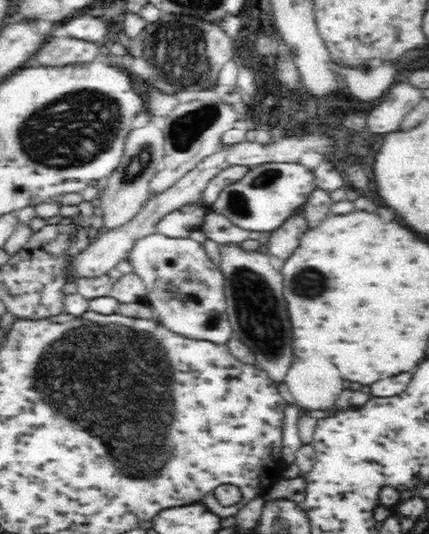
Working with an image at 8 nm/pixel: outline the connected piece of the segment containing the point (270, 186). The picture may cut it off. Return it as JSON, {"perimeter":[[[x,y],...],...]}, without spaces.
{"perimeter":[[[267,163],[249,168],[237,183],[229,183],[216,196],[211,210],[223,214],[237,228],[249,232],[273,232],[299,211],[316,188],[313,173],[303,165]]]}

